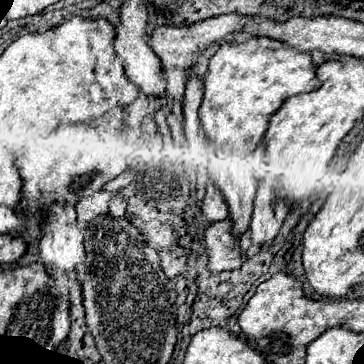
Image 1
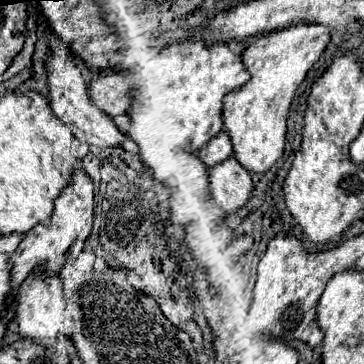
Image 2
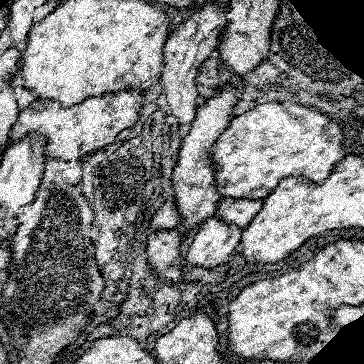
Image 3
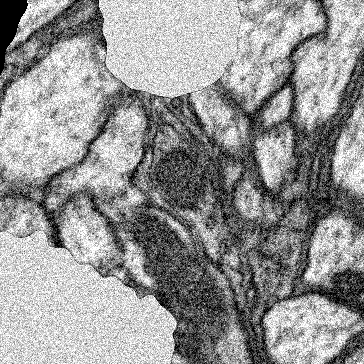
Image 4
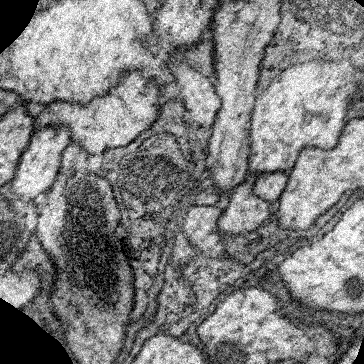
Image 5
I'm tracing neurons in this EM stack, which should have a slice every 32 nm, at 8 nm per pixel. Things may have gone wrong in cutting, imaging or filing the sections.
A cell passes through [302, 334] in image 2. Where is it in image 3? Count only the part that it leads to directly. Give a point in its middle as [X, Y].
[186, 363]

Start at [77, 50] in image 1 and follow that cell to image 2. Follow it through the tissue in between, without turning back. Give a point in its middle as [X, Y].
[10, 171]

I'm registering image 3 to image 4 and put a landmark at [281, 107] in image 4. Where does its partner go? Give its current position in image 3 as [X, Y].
[246, 213]

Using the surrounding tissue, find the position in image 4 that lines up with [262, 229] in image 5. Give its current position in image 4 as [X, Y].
[297, 148]

